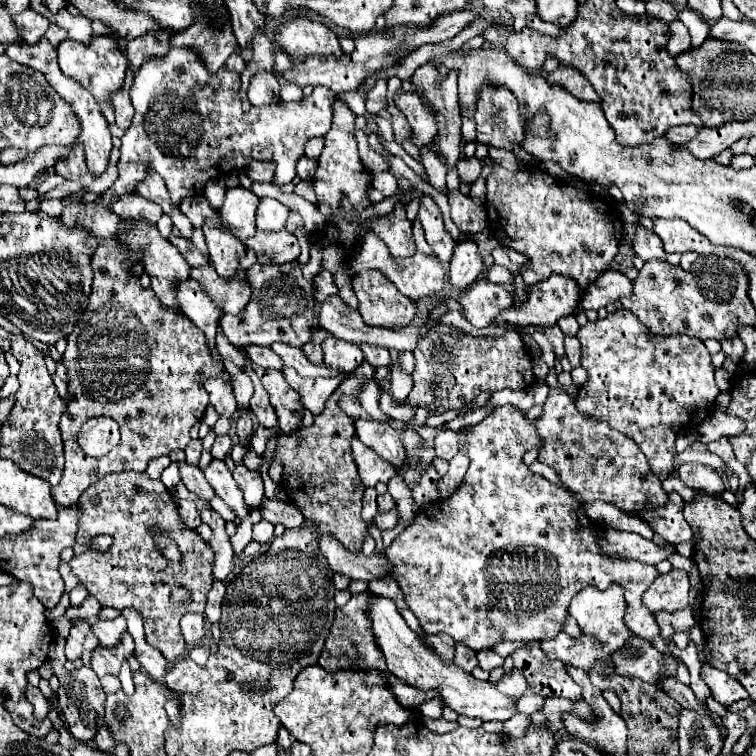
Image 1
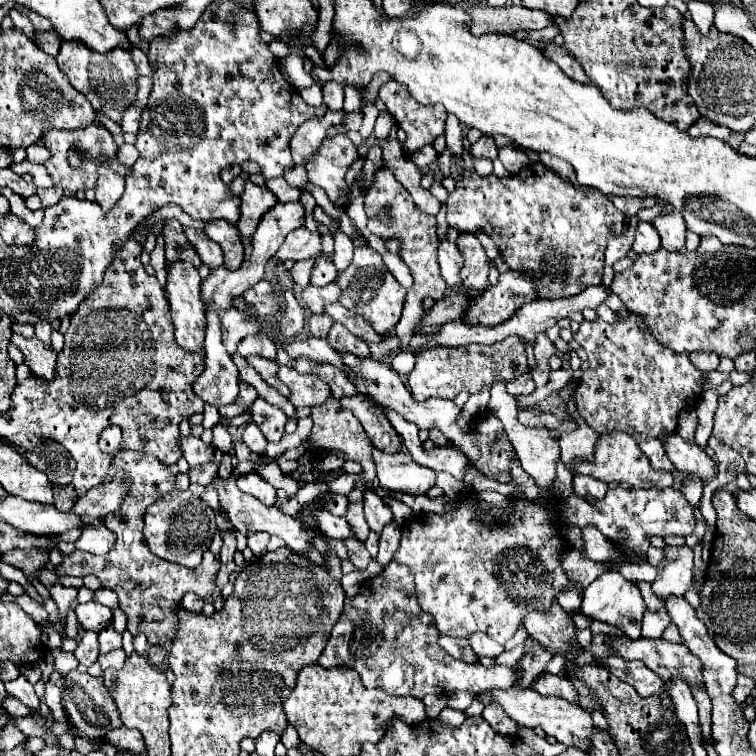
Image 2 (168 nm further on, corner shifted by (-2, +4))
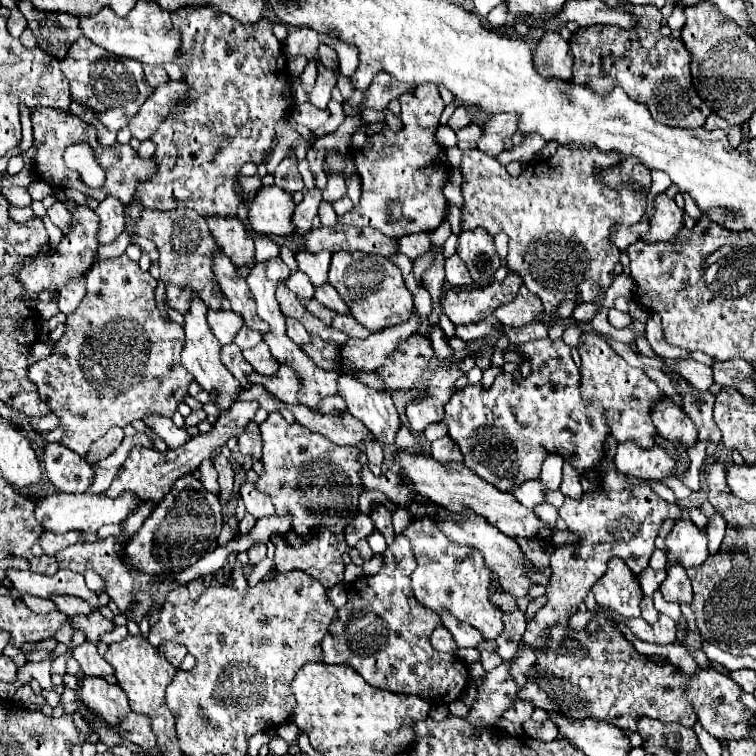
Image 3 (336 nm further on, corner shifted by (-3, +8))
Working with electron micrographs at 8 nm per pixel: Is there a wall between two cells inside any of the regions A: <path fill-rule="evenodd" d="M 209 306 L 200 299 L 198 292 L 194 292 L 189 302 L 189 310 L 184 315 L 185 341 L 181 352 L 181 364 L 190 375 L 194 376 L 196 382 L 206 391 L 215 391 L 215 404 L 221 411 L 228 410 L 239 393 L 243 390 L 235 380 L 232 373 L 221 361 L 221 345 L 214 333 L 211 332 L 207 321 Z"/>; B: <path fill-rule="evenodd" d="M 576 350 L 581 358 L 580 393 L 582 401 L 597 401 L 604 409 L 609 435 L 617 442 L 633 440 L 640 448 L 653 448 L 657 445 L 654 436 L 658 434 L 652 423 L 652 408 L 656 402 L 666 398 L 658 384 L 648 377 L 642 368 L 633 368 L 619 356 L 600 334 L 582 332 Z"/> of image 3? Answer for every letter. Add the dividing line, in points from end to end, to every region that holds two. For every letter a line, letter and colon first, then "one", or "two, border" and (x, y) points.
A: one
B: one

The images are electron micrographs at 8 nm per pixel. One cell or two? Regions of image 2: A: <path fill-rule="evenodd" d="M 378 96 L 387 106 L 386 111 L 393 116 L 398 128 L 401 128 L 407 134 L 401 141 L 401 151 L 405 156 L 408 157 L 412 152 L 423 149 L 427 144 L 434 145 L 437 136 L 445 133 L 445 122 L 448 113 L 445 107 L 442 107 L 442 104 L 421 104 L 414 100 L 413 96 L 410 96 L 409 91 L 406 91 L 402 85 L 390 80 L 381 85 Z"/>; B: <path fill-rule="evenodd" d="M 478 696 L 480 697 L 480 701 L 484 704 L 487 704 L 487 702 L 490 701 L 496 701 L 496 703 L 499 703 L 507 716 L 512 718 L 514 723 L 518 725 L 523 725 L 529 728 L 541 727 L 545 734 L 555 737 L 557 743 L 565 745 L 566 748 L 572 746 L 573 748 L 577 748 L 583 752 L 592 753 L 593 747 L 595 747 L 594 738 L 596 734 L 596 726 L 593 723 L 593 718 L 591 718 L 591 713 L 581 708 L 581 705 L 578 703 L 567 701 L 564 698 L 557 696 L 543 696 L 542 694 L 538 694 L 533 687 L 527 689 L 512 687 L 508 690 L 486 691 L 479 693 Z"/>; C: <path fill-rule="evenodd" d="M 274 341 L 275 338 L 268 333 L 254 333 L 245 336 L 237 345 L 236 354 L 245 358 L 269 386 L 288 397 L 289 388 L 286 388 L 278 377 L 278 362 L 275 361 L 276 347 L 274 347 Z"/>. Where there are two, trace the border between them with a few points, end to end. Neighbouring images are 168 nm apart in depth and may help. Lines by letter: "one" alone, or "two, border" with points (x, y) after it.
A: one
B: one
C: two, border (245, 358), (248, 355), (256, 354), (274, 360)

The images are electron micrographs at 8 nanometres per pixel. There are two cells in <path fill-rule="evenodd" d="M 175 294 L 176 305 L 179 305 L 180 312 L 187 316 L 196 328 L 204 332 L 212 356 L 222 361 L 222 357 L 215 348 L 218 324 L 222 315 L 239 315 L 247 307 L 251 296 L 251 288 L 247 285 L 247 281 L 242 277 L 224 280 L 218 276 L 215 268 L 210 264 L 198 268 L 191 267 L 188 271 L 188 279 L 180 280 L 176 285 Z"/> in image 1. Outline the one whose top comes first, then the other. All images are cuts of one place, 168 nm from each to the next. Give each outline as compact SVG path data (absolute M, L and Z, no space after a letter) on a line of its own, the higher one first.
M208 264L204 267L190 268L188 279L200 284L204 295L215 303L222 315L239 315L251 296L251 288L242 277L224 280L218 276L215 268Z
M180 280L176 285L175 294L176 305L179 305L180 312L187 316L196 328L204 332L212 356L222 361L222 357L215 348L215 337L222 312L208 299L207 295L204 295L203 289L200 284L195 283L195 280Z

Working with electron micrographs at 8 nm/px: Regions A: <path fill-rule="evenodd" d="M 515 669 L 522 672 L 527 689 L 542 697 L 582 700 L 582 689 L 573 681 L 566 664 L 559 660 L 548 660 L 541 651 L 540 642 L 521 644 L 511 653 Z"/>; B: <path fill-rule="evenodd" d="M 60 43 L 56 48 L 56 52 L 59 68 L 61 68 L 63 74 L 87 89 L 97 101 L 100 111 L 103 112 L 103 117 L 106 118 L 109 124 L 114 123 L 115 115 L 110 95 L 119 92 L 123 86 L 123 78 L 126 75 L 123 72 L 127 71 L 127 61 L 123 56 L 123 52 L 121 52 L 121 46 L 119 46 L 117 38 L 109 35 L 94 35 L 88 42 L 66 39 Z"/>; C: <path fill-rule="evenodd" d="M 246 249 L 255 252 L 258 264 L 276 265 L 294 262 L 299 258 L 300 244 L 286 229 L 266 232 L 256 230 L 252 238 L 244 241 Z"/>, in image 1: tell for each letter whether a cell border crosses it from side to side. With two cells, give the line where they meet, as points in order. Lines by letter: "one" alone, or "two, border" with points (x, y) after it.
A: one
B: one
C: one

